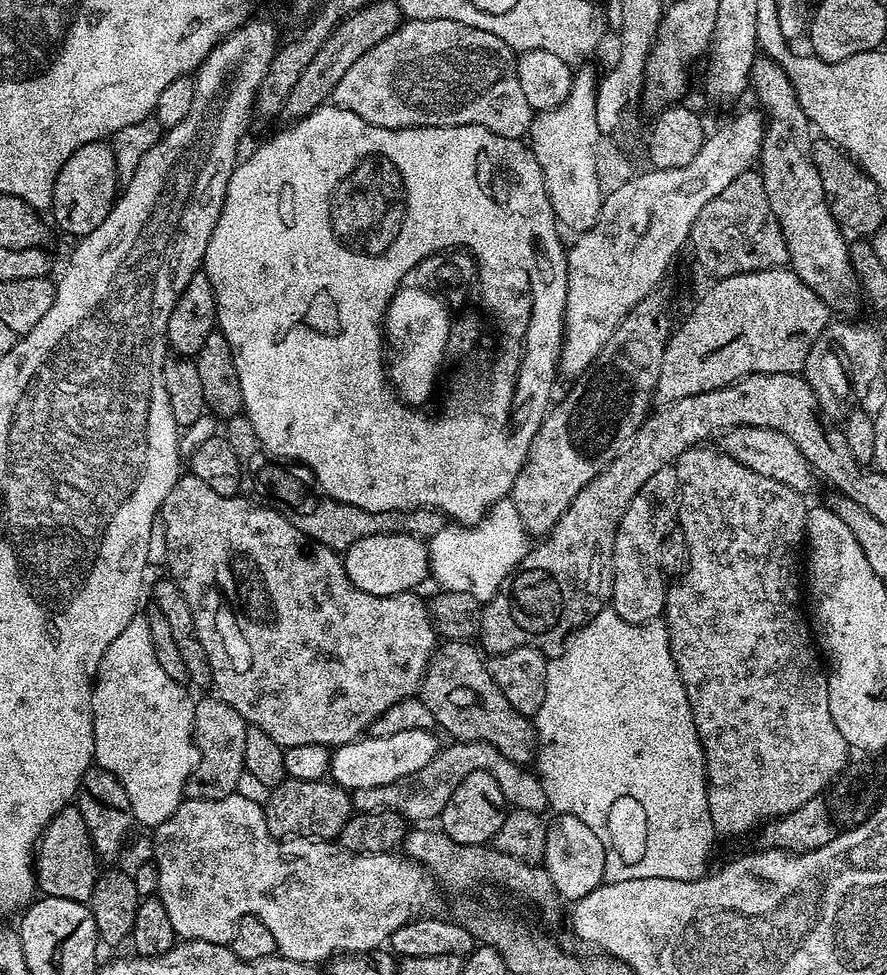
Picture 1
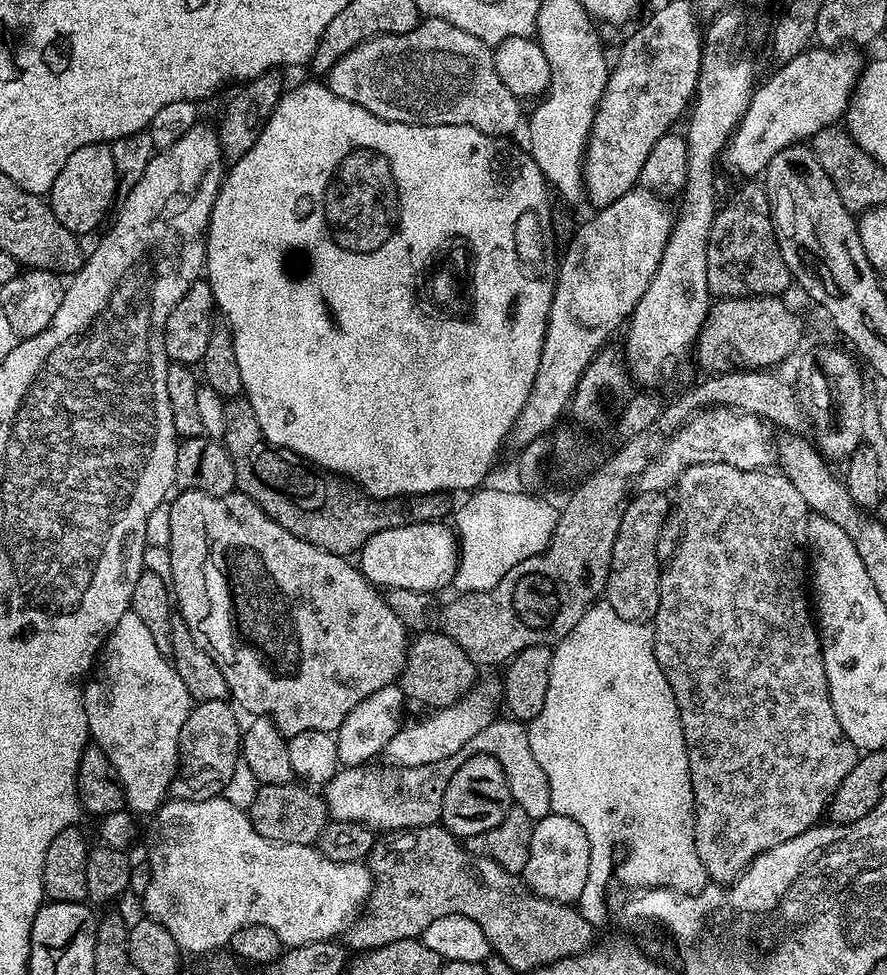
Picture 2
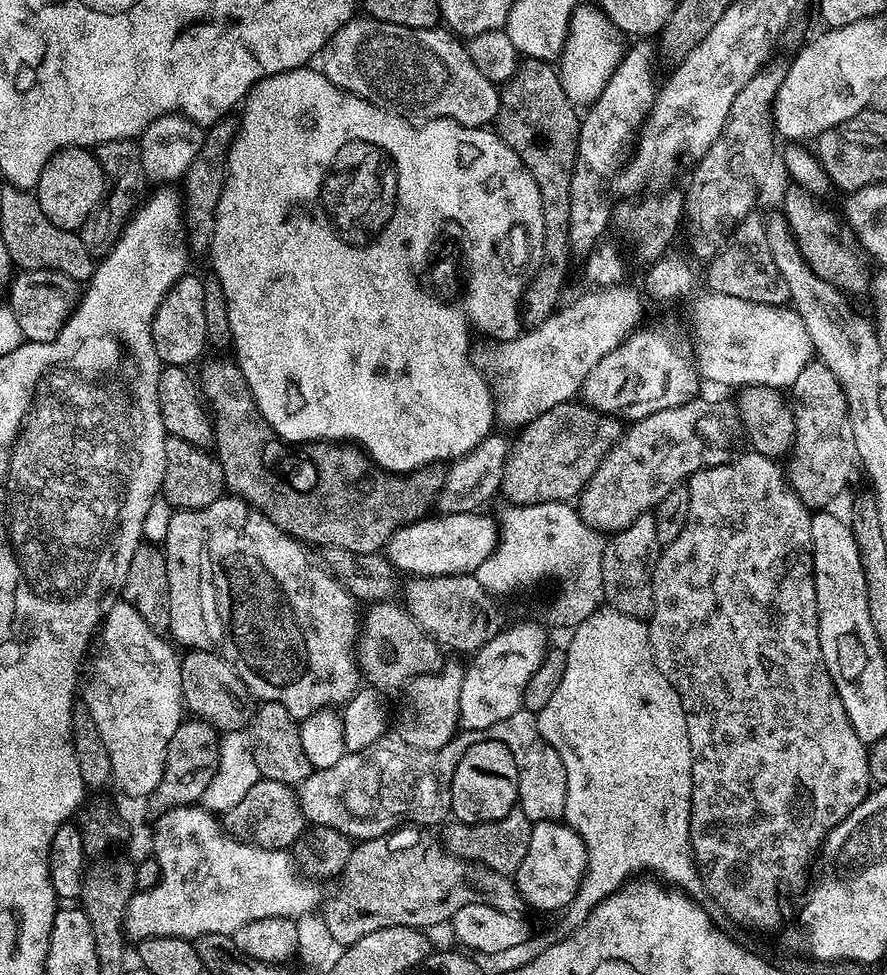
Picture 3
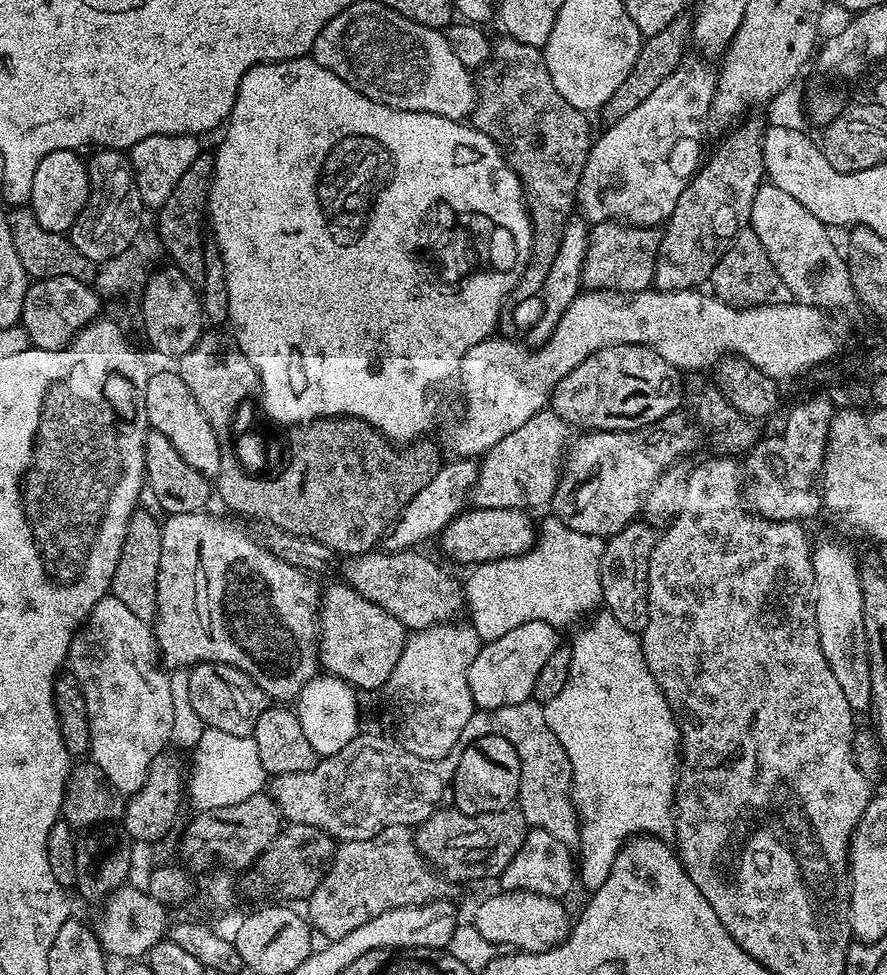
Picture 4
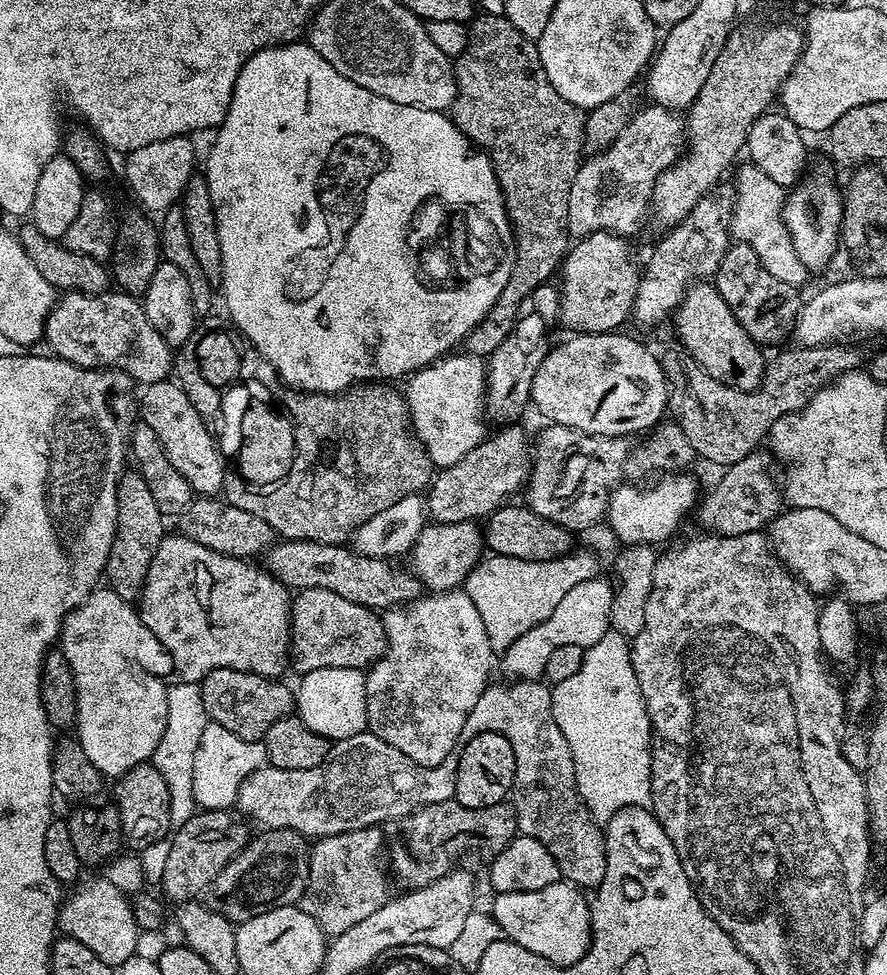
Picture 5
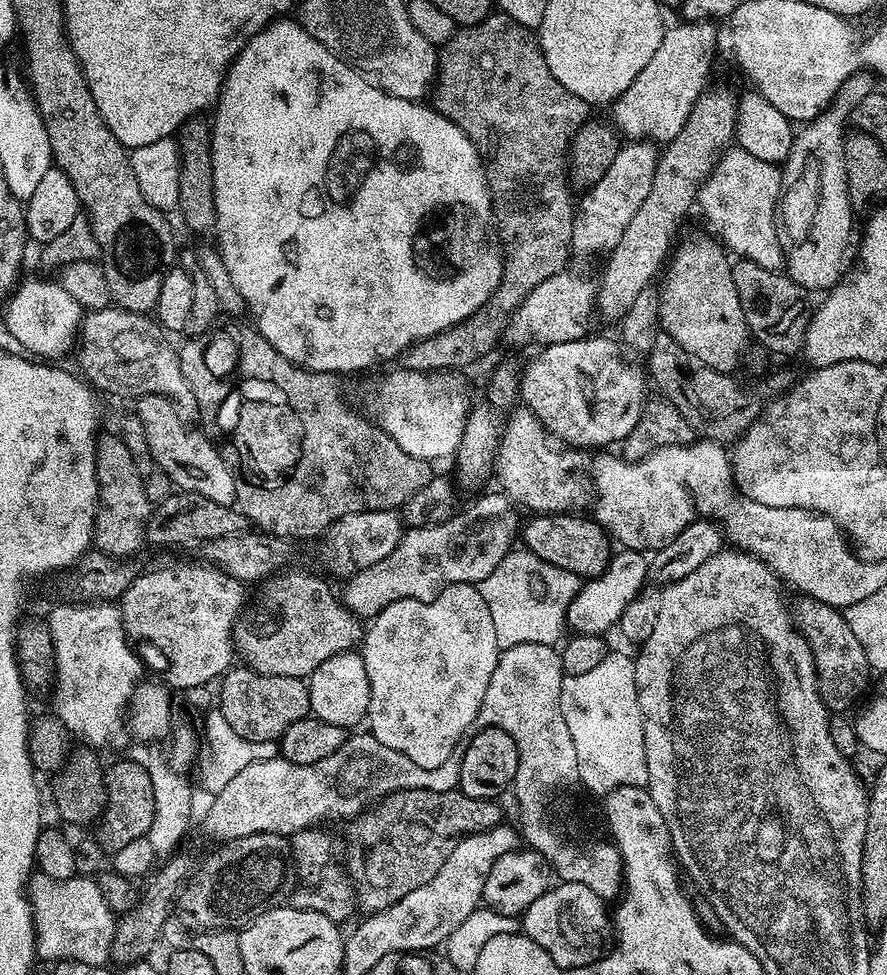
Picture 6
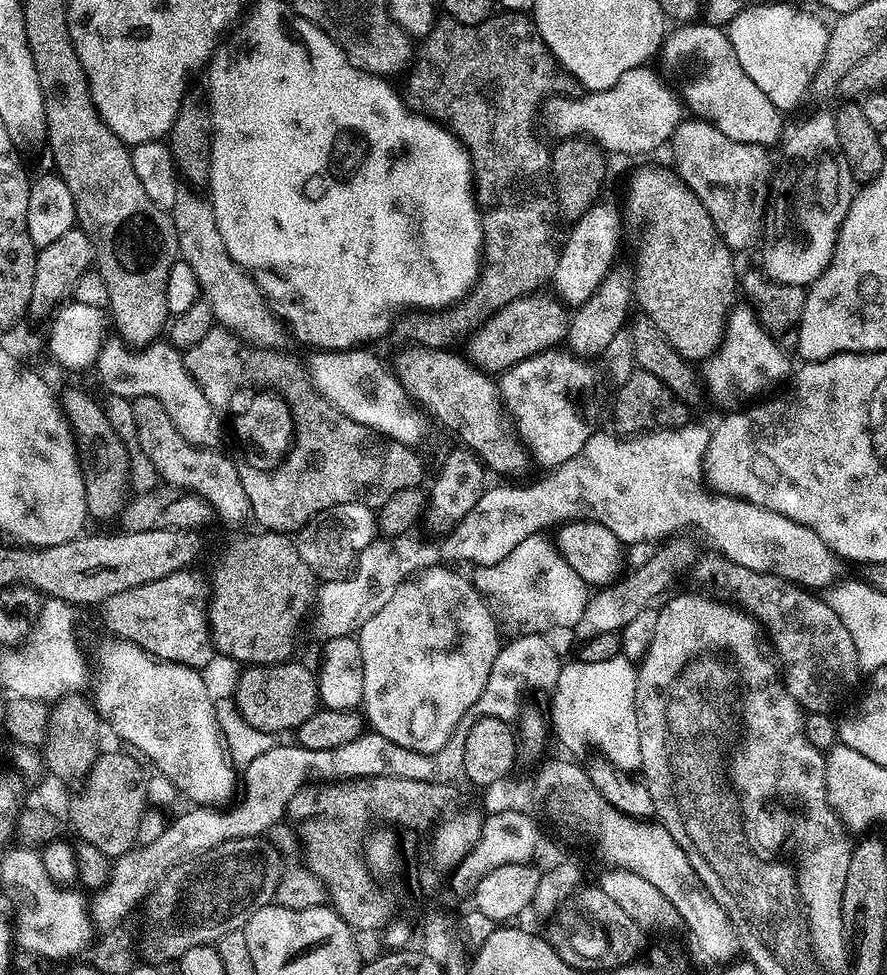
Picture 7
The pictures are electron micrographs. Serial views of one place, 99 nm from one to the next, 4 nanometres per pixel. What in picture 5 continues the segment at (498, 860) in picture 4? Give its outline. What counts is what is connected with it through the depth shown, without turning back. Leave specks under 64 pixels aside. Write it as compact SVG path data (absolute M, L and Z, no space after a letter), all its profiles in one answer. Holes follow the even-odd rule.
M453 798L446 802L427 804L389 819L382 831L391 871L394 876L396 871L405 889L425 888L442 878L444 873L453 871L459 865L456 863L471 852L495 854L502 851L518 835L518 812L510 805L505 802L471 808L462 806Z

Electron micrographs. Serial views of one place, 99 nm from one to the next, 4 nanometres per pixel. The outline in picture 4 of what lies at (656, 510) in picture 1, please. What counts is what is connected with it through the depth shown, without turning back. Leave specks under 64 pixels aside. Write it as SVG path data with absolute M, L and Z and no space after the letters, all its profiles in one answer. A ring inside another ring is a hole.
M633 522L605 543L600 563L600 585L602 604L607 612L626 630L643 634L650 618L648 609L648 575L650 574L650 554L658 539L657 529L646 522Z

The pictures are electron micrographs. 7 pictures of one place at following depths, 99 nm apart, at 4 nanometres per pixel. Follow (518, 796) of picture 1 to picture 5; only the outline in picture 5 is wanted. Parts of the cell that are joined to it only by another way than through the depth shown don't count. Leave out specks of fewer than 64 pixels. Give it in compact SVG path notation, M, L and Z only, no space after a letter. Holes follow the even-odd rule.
M536 678L508 683L512 684L493 683L484 689L470 714L471 735L497 732L508 739L524 779L524 805L518 808L519 835L538 838L560 865L567 866L562 872L567 883L581 890L595 890L606 874L604 833L576 789L574 758L554 718L552 688ZM365 730L335 741L325 760L310 770L260 768L242 782L235 807L241 817L257 820L268 830L289 828L305 838L333 836L358 826L356 820L348 820L348 804L352 804L354 815L364 819L361 821L384 822L397 814L453 799L458 791L460 759L459 751L455 751L438 766L424 768L406 758L402 750L394 750L390 742L382 742Z

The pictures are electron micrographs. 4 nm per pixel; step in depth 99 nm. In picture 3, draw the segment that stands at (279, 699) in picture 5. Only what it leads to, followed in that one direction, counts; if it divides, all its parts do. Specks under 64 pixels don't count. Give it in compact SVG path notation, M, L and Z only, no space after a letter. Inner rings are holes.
M188 650L180 656L184 707L195 719L205 720L221 733L238 732L249 727L254 715L254 700L247 686L222 657L213 652Z

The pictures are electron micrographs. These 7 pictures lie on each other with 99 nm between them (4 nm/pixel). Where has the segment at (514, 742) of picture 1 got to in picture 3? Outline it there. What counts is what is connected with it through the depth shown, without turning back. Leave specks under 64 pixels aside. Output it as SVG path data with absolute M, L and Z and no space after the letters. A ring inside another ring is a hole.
M389 602L367 605L366 611L362 616L362 627L356 646L356 654L363 679L371 687L377 690L385 690L384 688L400 690L415 676L431 676L440 671L442 667L442 659L440 660L441 645L437 644L435 636L428 635L426 630L422 630L422 626L418 626L418 622L414 622L414 618L407 608L399 603Z

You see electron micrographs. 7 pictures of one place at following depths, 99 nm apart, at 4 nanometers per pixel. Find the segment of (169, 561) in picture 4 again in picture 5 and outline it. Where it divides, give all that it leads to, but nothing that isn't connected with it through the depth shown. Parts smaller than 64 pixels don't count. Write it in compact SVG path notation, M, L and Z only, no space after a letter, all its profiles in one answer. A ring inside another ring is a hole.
M179 534L180 536L165 535L164 541L158 546L158 550L154 554L154 558L148 567L148 573L144 579L144 589L140 591L138 597L138 611L140 614L140 622L145 633L149 632L162 647L168 651L168 656L172 659L172 664L176 667L177 677L186 683L197 683L203 681L205 676L209 676L214 670L219 668L233 668L234 670L242 670L250 674L258 674L259 676L267 676L269 678L283 677L284 671L290 668L290 592L281 580L277 580L271 572L263 567L257 566L249 562L247 559L238 556L228 556L225 552L215 552L206 546L202 546L198 541L193 540L187 534Z

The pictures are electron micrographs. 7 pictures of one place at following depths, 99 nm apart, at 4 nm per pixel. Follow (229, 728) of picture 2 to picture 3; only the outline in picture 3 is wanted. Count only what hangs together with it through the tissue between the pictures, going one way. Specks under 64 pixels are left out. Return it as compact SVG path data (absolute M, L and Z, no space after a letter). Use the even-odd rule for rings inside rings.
M185 719L174 730L174 738L170 738L170 746L166 750L166 762L162 782L153 790L150 803L156 807L157 813L171 808L186 808L203 801L206 786L210 786L210 778L218 770L218 754L220 753L220 736L217 729L205 720Z

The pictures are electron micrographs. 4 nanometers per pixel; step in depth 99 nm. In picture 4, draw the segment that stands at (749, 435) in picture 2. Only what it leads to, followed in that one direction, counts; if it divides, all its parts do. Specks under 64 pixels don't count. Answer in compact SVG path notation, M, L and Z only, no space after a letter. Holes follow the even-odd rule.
M677 410L668 416L663 416L655 424L649 424L647 428L635 432L602 432L593 431L588 436L580 436L571 441L567 449L560 483L556 486L556 492L550 503L551 510L556 511L555 519L565 528L574 530L578 534L590 534L601 538L617 536L628 524L633 523L641 515L646 499L656 483L657 476L663 476L677 462L685 459L687 452L696 448L696 443L702 437L701 429L691 415Z

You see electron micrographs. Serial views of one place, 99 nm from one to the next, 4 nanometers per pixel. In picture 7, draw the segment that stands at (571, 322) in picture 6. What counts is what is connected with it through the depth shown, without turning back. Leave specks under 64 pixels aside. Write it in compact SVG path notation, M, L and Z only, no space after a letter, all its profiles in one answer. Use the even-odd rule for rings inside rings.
M533 294L523 296L509 305L502 306L483 325L471 333L467 359L481 372L499 374L513 368L518 362L557 347L565 339L569 317L564 316L565 307L551 295Z

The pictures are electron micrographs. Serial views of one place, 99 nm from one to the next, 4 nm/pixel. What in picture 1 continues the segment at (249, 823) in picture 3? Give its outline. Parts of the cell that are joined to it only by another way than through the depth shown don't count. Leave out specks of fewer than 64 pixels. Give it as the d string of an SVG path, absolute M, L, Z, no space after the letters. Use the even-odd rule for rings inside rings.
M285 778L278 787L268 793L268 801L262 806L266 826L276 840L335 841L342 826L354 814L354 805L347 788L322 780L294 780Z

